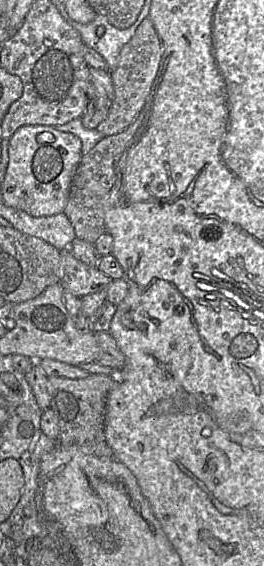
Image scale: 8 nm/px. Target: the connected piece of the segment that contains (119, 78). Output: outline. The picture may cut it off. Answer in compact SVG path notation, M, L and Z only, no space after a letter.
M150 17L138 26L134 36L120 51L116 68L111 73L114 100L106 118L96 127L103 136L111 136L125 130L148 103L158 74L162 57L162 44Z

